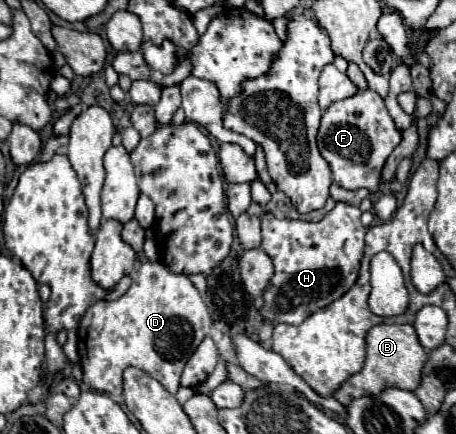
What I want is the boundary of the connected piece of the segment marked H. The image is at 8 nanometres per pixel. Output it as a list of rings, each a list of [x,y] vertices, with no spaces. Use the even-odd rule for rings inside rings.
[[[337,203],[317,223],[277,219],[271,213],[261,215],[261,249],[273,259],[275,265],[275,273],[263,291],[265,305],[259,311],[263,321],[271,325],[299,325],[311,313],[327,307],[347,293],[359,277],[365,231],[359,207],[349,203]]]

